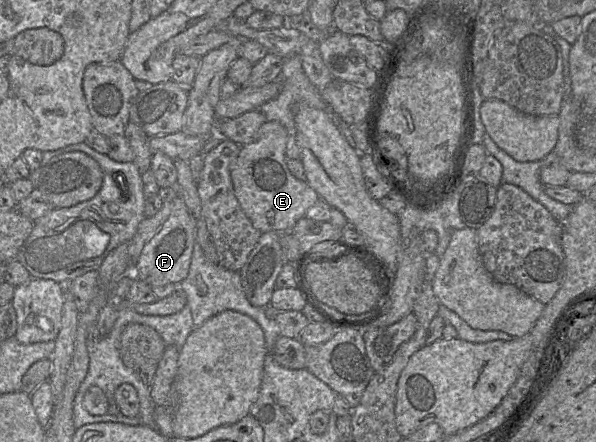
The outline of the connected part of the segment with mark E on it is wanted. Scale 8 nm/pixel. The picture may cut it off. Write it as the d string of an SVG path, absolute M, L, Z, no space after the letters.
M278 121L265 122L258 130L252 143L241 145L237 158L230 166L234 194L252 225L262 233L287 233L306 216L309 208L321 200L307 182L297 179L287 168L286 147L289 137L287 129Z

